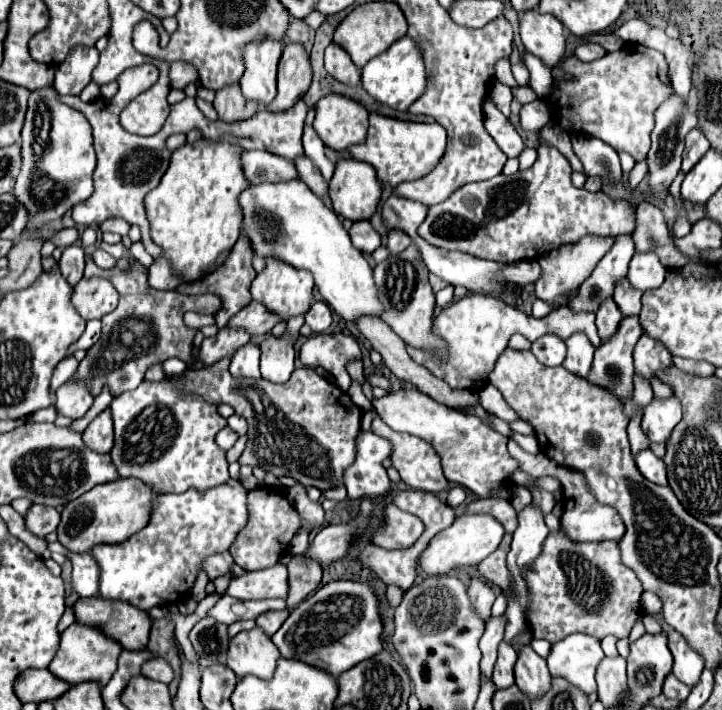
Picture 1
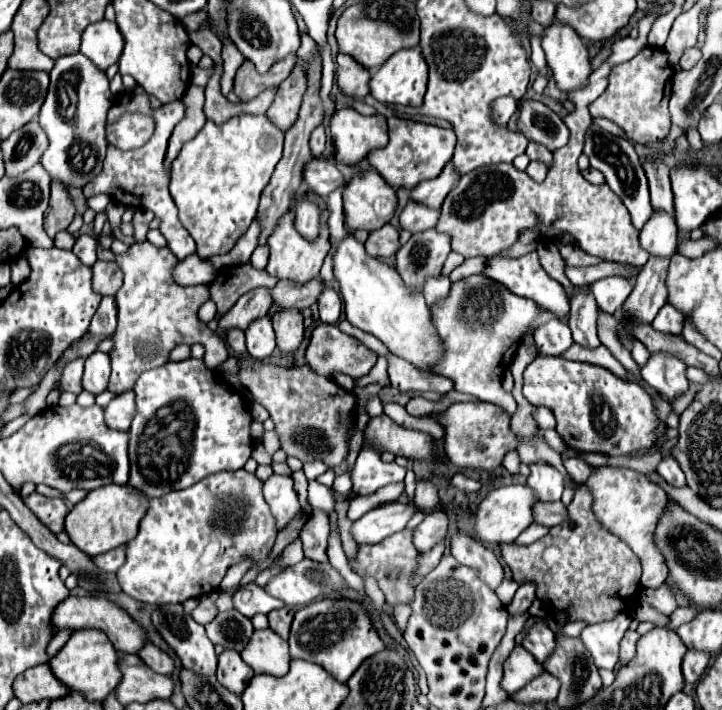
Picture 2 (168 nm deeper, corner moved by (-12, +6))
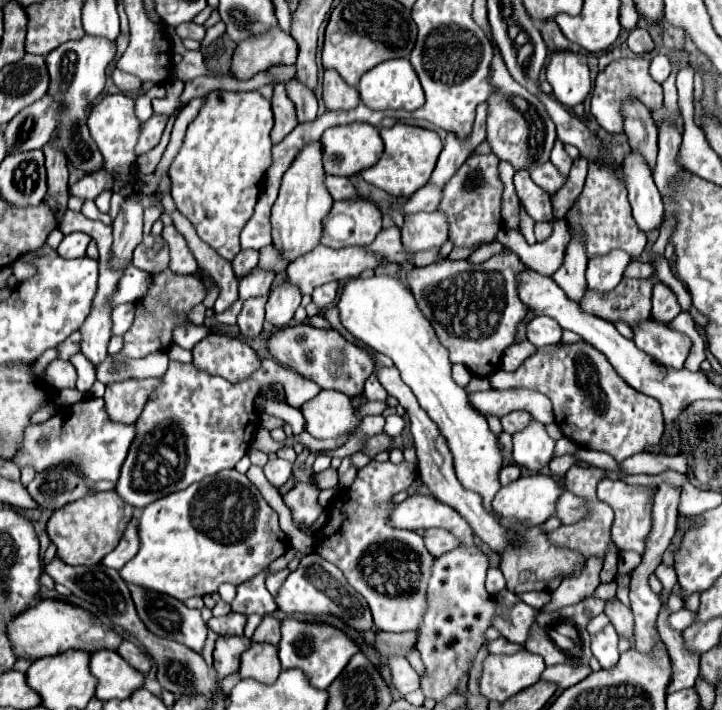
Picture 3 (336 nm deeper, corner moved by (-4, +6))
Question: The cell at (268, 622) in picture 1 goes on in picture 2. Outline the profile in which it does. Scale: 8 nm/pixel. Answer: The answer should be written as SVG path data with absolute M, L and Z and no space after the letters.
M284 606L280 610L272 610L268 614L268 622L270 622L270 630L274 630L278 636L282 636L284 640L288 640L288 632L290 632L290 624L294 618L294 610Z

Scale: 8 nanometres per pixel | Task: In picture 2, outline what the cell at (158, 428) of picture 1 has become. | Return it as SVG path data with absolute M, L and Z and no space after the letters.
M188 358L140 374L136 386L138 414L130 428L128 486L148 498L184 490L208 474L240 470L252 454L252 412L246 398L208 370L202 360Z

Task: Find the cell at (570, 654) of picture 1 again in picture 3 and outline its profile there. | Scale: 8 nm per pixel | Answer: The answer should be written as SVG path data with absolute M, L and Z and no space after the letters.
M608 624L604 626L602 632L598 634L592 634L590 636L592 640L592 654L594 658L600 662L602 668L612 668L616 662L618 662L618 636L614 632L614 626Z

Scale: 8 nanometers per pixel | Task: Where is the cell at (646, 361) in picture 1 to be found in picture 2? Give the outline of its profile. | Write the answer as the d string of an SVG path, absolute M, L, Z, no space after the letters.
M666 302L664 308L660 308L660 314L656 314L656 318L652 322L652 326L656 326L656 330L668 332L668 334L680 334L682 324L684 324L684 316L670 302Z

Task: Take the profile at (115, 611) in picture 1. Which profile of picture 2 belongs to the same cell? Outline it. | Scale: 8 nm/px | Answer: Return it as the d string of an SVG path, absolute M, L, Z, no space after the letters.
M68 596L64 602L60 602L60 608L56 608L56 614L52 614L52 624L56 626L56 632L60 632L60 630L76 632L82 628L102 630L110 638L116 652L120 652L120 654L136 654L146 644L146 632L140 628L140 624L136 624L120 606L116 606L114 602L110 602L106 598Z

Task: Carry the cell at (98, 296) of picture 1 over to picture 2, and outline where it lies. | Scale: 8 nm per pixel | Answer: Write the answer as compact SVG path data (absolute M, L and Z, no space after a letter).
M98 260L98 262L92 266L92 270L94 270L92 284L94 284L94 290L96 290L100 296L114 296L114 294L120 290L124 274L120 274L120 268L116 266L116 262Z

